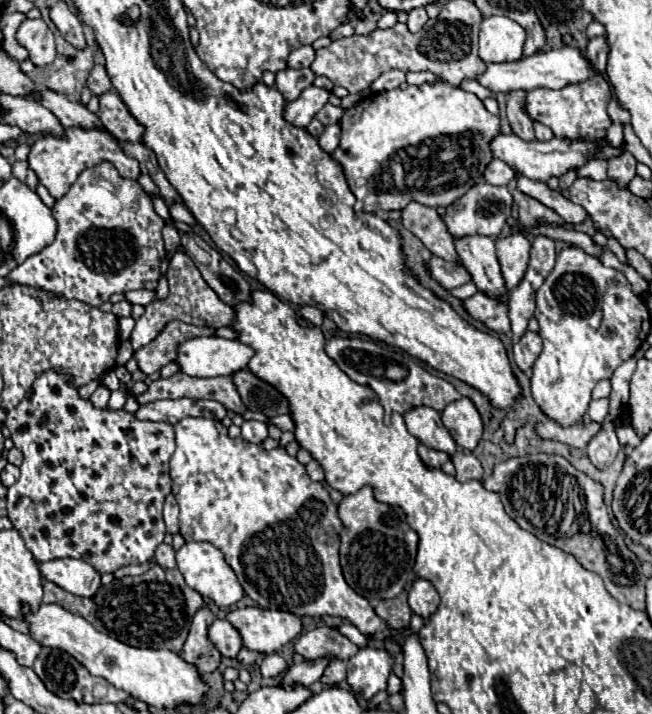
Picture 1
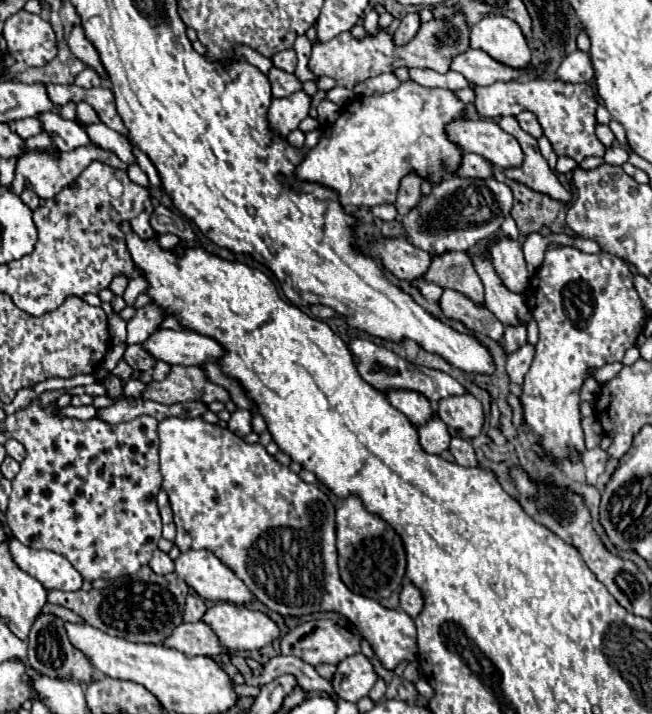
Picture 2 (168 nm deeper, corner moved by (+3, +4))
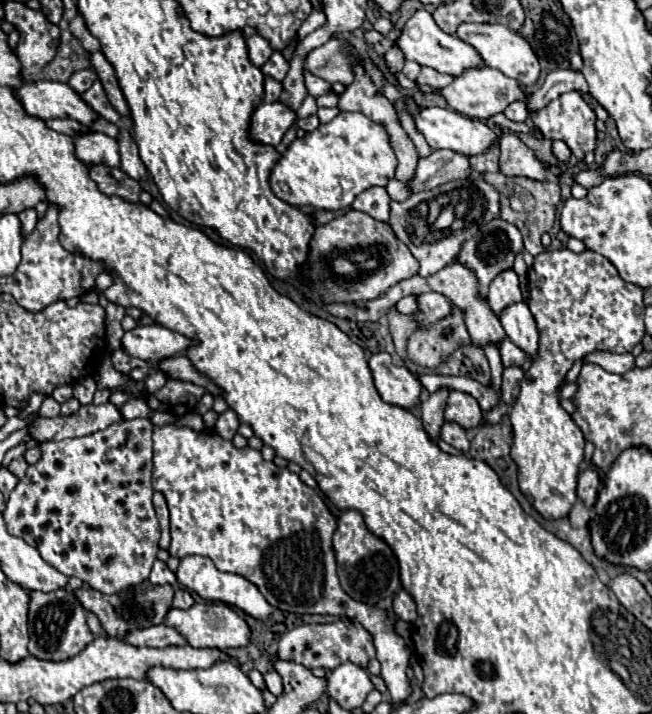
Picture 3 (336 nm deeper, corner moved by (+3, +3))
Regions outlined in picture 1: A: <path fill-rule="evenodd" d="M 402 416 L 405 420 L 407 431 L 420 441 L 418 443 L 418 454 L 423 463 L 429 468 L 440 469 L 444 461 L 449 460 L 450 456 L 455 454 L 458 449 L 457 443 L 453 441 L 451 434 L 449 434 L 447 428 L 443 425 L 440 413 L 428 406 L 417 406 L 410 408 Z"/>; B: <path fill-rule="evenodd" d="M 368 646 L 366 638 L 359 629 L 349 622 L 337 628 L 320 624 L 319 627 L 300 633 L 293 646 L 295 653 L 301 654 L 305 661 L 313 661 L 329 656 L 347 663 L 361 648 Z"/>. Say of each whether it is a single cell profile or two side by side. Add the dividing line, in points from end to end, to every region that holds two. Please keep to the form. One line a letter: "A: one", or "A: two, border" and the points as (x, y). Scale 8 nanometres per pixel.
A: two, border (420, 443), (422, 442), (429, 447), (440, 449), (449, 457)
B: two, border (338, 627), (341, 632), (360, 648)

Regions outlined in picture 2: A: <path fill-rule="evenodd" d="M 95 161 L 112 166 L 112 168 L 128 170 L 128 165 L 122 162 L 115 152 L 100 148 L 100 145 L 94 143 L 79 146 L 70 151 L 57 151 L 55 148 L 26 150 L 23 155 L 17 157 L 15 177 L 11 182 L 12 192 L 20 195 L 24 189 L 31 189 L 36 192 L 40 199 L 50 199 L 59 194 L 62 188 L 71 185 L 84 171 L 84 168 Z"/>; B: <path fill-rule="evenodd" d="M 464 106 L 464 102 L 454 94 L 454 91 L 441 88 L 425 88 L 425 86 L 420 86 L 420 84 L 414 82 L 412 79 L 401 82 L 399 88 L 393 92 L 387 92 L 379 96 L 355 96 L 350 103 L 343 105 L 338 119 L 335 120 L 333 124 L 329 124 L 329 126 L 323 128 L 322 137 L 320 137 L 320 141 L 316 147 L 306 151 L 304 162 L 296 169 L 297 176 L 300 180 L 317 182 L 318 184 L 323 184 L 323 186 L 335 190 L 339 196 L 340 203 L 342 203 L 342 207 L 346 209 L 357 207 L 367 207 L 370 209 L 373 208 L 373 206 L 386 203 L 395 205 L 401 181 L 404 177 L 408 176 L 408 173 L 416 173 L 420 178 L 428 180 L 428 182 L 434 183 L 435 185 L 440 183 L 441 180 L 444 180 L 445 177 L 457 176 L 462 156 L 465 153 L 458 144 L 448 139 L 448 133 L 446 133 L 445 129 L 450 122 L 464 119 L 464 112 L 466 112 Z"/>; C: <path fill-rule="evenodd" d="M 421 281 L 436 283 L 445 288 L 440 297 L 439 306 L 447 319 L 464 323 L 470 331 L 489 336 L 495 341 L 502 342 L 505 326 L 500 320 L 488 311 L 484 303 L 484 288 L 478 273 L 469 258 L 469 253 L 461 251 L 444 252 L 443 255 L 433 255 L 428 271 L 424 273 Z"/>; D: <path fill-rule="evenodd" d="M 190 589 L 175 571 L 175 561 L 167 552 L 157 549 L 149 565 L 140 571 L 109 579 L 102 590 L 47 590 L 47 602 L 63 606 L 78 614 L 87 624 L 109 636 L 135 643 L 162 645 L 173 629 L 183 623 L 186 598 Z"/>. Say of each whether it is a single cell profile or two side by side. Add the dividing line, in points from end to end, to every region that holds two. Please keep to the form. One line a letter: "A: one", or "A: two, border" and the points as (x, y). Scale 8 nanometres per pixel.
A: one
B: one
C: two, border (445, 289), (450, 288), (460, 291), (476, 302), (482, 303)
D: two, border (149, 565), (153, 571), (160, 574), (174, 571)

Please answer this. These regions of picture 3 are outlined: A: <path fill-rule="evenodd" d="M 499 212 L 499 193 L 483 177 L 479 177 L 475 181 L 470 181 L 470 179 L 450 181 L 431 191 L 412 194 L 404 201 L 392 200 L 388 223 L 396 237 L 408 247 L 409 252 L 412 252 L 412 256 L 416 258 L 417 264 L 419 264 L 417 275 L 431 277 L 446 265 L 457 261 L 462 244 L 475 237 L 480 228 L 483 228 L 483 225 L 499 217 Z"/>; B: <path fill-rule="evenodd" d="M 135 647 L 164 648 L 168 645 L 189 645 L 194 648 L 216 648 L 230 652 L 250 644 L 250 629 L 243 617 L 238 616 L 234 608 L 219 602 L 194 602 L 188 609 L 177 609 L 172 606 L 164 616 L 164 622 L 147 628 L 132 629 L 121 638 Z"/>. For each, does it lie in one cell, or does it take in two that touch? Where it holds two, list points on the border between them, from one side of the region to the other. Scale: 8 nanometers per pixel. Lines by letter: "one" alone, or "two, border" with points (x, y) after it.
A: one
B: two, border (162, 624), (171, 626), (187, 643)

